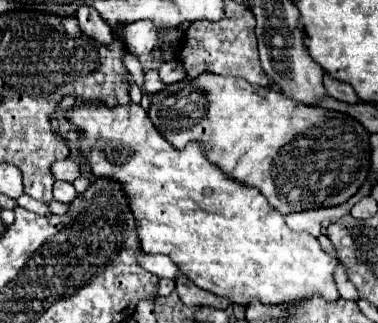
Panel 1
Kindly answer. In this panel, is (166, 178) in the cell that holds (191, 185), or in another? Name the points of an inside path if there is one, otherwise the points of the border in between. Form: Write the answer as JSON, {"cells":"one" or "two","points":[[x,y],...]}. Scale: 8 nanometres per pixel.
{"cells":"one","points":[[185,175]]}

